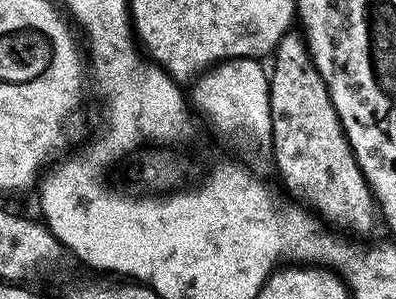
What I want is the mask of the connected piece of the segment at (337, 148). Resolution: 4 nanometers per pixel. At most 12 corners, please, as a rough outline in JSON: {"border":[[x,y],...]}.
{"border":[[300,30],[272,52],[271,159],[330,228],[373,231],[373,190]]}

